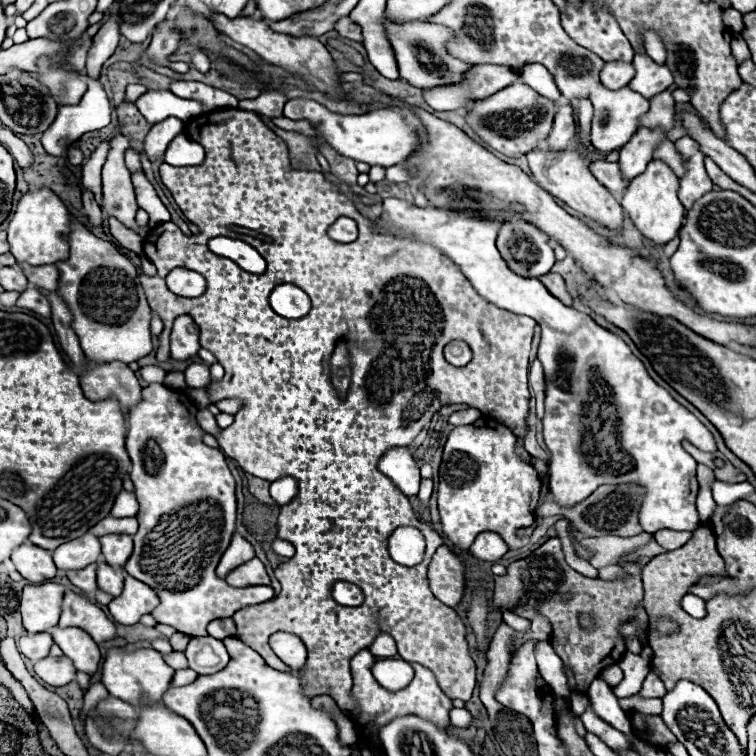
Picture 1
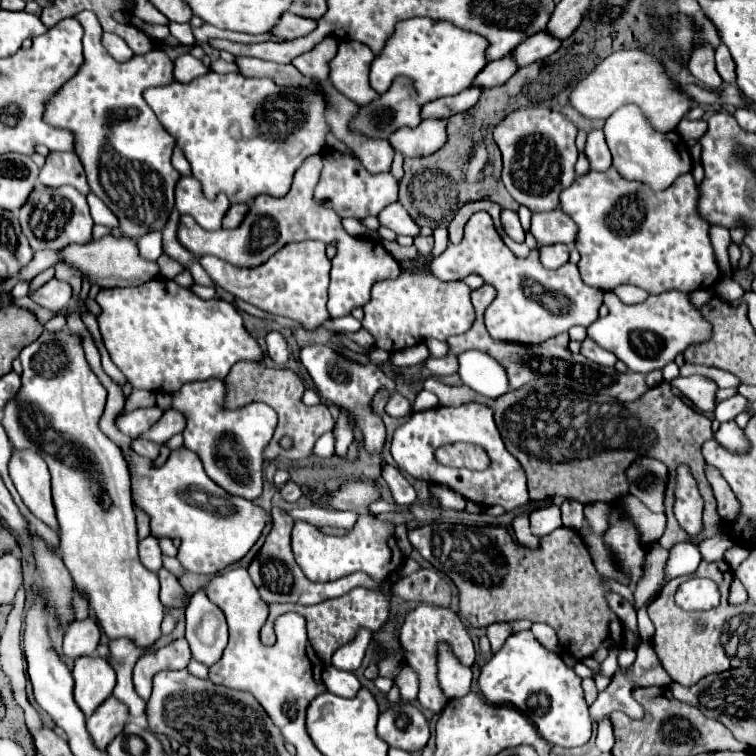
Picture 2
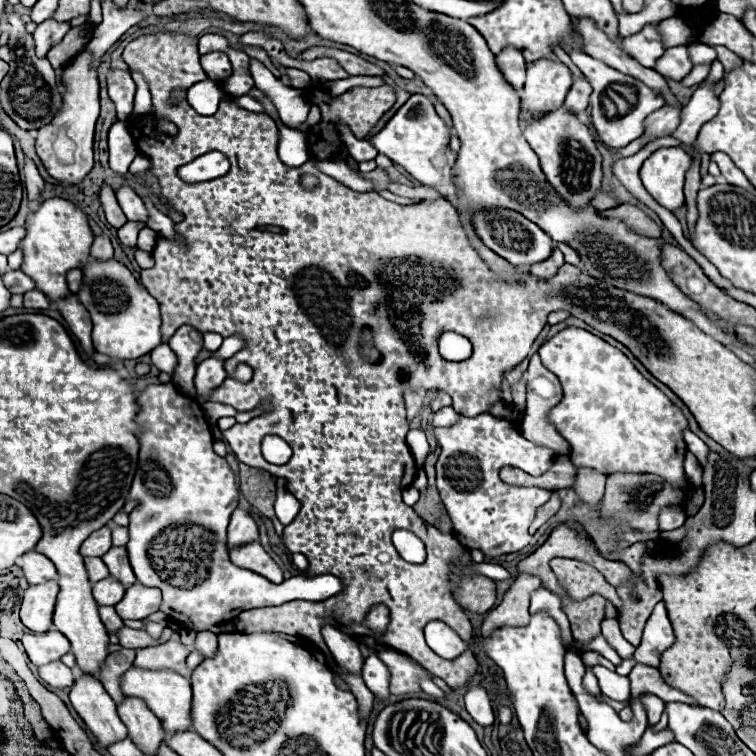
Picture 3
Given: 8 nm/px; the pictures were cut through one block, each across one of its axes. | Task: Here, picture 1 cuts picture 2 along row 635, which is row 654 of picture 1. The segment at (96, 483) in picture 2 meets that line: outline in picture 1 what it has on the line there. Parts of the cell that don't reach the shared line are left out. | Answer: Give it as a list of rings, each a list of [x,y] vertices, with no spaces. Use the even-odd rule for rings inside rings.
[[[114,646],[108,650],[106,658],[104,658],[104,666],[102,666],[102,684],[106,686],[106,690],[110,692],[110,696],[116,696],[124,702],[132,702],[138,704],[142,694],[148,694],[152,702],[160,702],[162,694],[168,690],[170,682],[174,676],[174,668],[170,668],[162,654],[152,650],[152,648],[136,648],[132,652],[128,652],[126,648]]]

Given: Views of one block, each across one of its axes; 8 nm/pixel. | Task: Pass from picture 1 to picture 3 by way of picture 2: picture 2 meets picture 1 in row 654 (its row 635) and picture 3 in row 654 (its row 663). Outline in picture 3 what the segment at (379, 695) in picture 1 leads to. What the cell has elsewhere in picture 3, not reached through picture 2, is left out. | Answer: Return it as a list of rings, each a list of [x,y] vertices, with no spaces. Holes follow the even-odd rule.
[[[324,626],[322,628],[324,640],[336,660],[338,666],[342,666],[348,674],[362,674],[362,652],[360,652],[360,644],[352,638],[346,636],[344,632],[332,628],[332,626]]]

